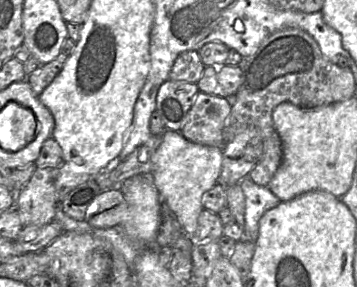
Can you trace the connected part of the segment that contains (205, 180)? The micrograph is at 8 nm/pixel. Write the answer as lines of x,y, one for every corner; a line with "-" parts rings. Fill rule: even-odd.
165,130
161,143
152,156
153,169
150,174
162,203
175,214
184,231
193,238
198,217
204,210
202,196
219,183
222,170
221,147
206,146
187,140
178,131

